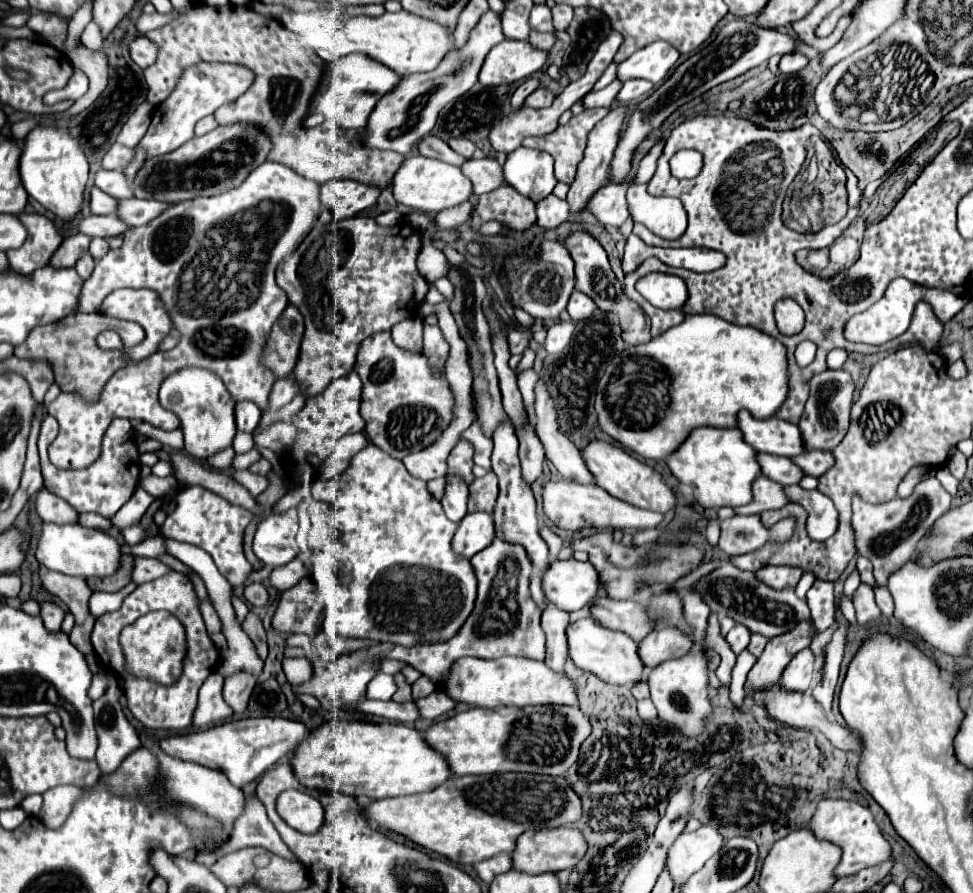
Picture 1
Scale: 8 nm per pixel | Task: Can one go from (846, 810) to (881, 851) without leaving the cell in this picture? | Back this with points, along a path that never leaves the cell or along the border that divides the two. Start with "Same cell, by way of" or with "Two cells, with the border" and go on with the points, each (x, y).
Same cell, by way of (852, 825)

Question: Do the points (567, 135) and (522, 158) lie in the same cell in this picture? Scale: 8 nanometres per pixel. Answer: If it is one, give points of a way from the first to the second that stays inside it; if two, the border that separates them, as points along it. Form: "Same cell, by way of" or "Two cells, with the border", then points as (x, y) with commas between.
Two cells, with the border (522, 146), (531, 149), (538, 149), (539, 151), (544, 151), (551, 155), (551, 157), (553, 157), (554, 159), (554, 174), (558, 182)

